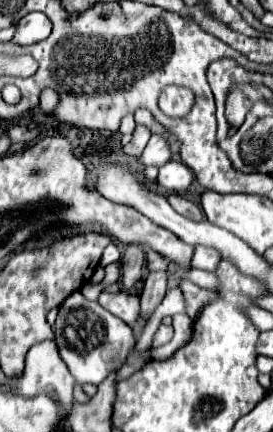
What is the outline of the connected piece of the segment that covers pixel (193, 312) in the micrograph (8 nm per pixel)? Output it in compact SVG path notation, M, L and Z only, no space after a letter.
M181 281L179 287L181 287L181 293L183 293L185 303L187 303L187 315L193 321L201 315L201 311L205 309L205 305L215 299L215 291L201 289L195 283L191 283L191 281Z

